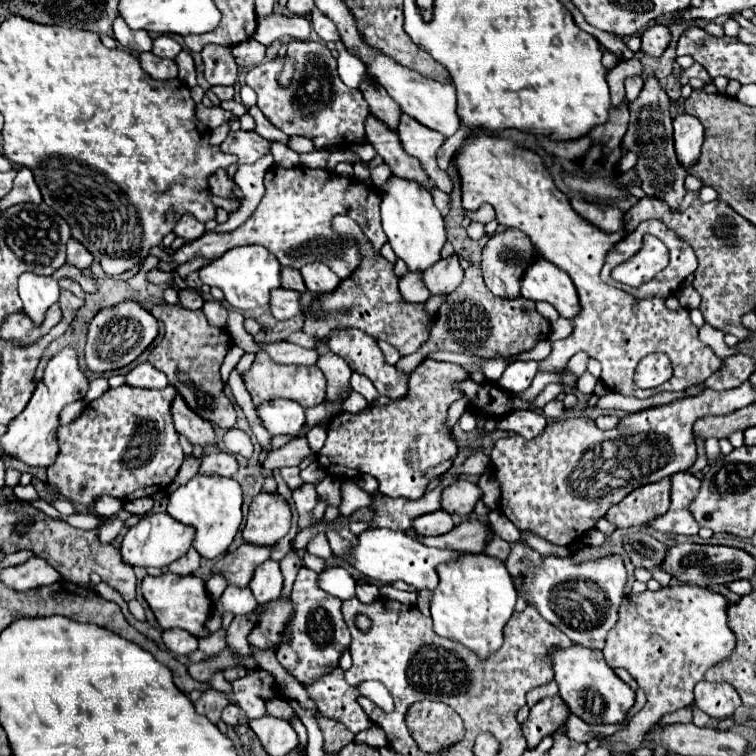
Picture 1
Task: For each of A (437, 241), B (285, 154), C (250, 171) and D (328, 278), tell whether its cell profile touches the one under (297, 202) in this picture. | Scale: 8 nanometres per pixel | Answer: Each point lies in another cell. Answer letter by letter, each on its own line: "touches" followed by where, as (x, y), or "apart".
A: touches (380, 216)
B: touches (287, 168)
C: touches (256, 206)
D: touches (324, 263)

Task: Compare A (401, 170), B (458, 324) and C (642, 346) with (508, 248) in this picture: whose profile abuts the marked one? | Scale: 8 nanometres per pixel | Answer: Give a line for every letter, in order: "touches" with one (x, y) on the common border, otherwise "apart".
A: apart
B: touches (491, 291)
C: touches (526, 235)

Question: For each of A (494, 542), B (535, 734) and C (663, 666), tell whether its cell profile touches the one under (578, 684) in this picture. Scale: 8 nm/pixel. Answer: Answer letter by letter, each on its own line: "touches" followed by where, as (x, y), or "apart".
A: apart
B: touches (565, 703)
C: touches (606, 661)

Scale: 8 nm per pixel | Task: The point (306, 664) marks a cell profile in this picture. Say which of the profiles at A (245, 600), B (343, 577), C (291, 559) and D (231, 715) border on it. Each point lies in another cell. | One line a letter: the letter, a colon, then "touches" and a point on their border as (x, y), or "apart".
A: apart
B: touches (326, 591)
C: touches (294, 581)
D: apart

